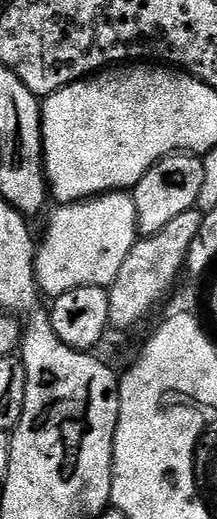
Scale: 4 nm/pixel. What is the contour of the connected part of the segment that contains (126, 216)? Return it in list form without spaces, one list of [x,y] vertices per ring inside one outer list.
[[[127,192],[106,193],[93,197],[87,201],[64,203],[52,213],[48,221],[48,230],[44,233],[44,241],[39,242],[36,251],[37,278],[48,277],[48,289],[53,298],[58,298],[66,291],[74,291],[74,287],[90,287],[101,283],[111,282],[116,272],[120,270],[120,263],[130,255],[138,240],[136,227],[136,212],[131,196]]]

